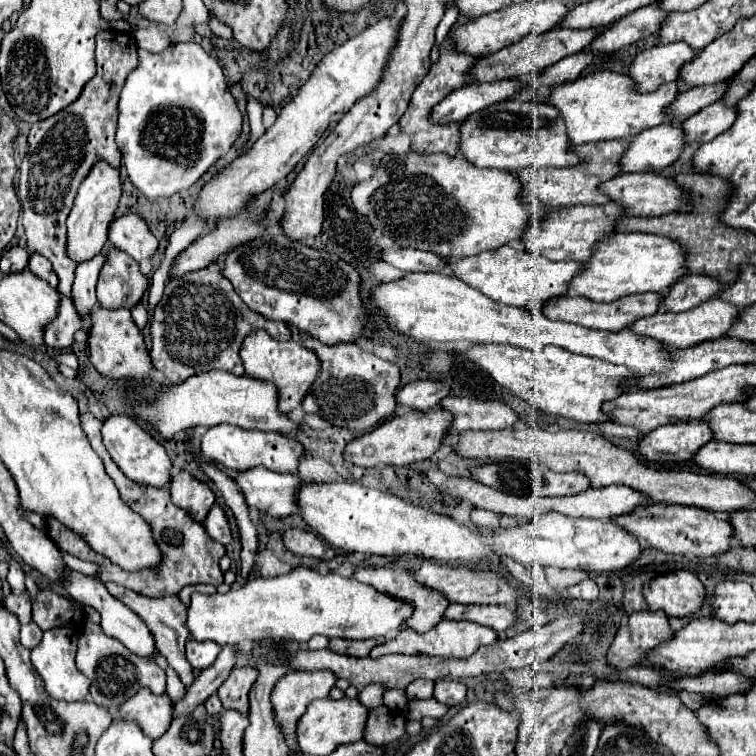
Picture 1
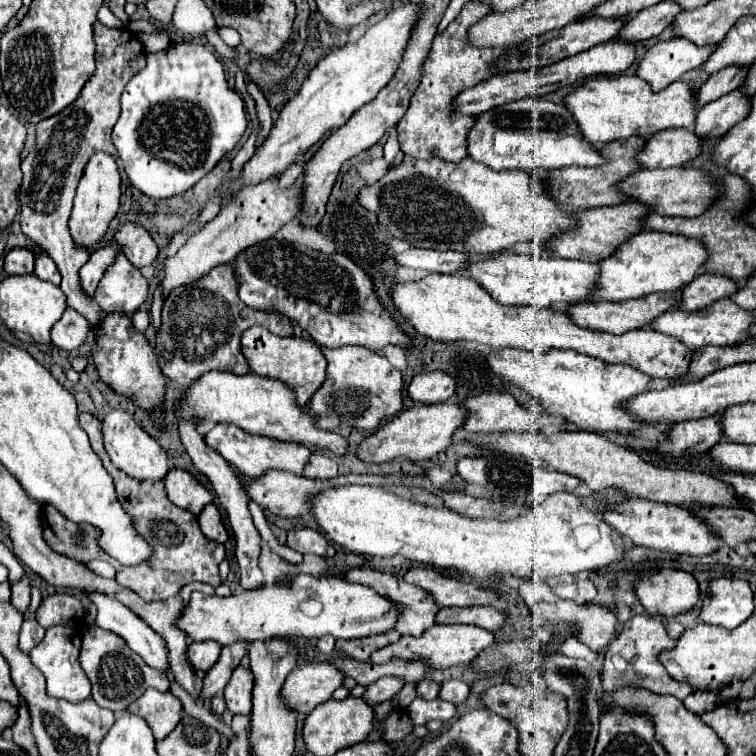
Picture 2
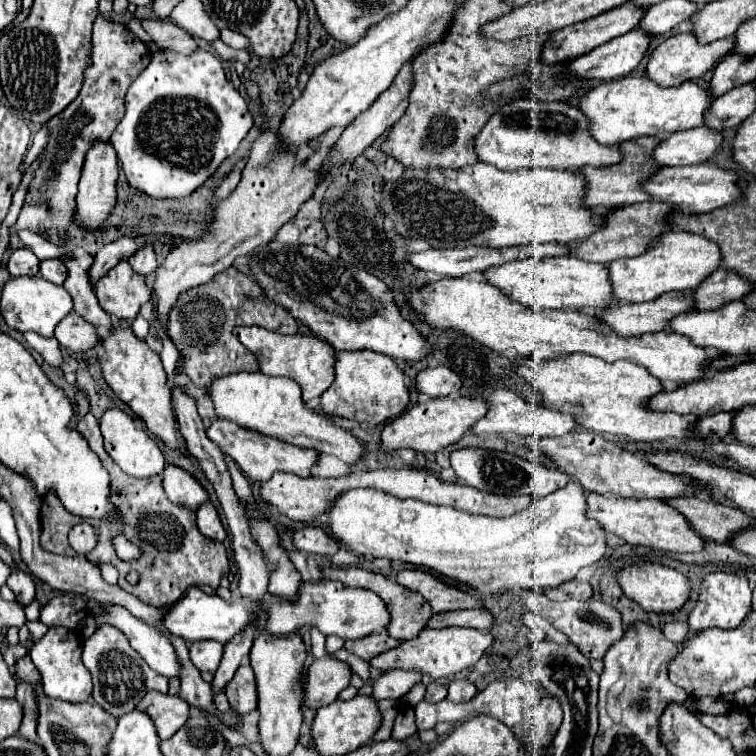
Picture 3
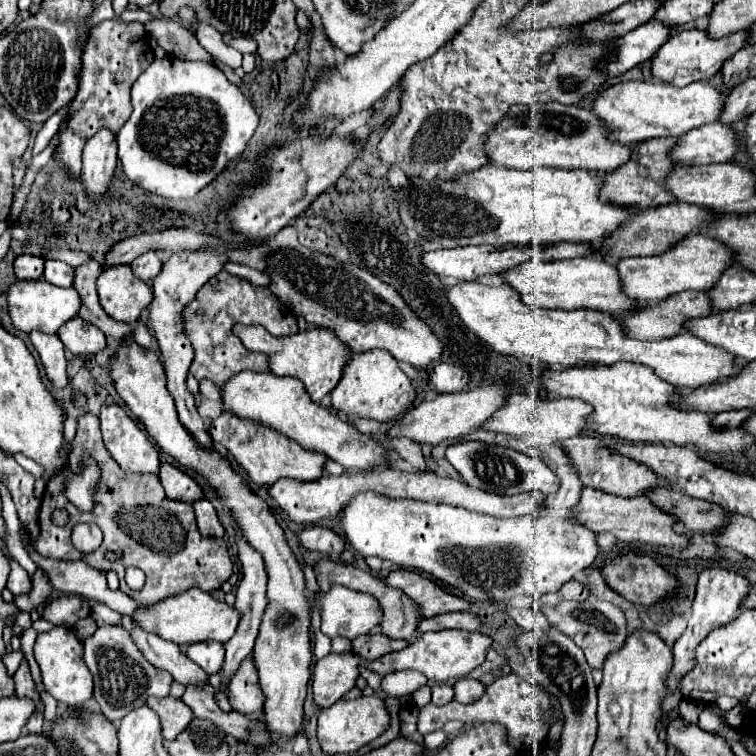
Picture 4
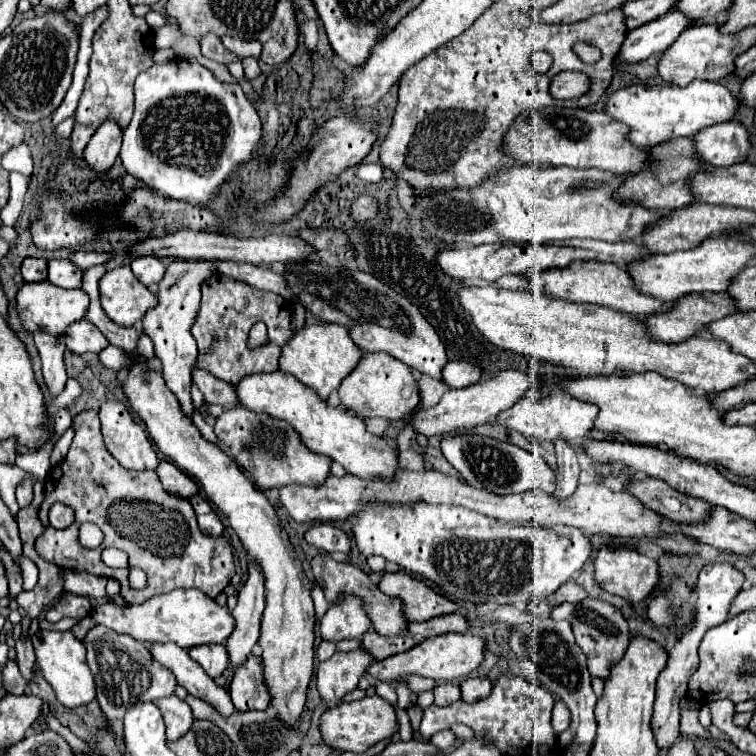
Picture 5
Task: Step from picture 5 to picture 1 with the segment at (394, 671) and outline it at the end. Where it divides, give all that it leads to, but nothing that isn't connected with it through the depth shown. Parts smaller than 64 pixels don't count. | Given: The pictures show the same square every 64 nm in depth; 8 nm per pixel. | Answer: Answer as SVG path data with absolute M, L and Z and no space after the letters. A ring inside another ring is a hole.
M442 620L440 624L436 624L432 630L418 634L414 630L402 628L398 638L390 640L390 642L382 642L378 644L372 652L370 658L380 658L386 654L426 654L426 656L442 656L442 658L468 658L472 656L480 646L488 646L496 642L496 632L492 628L480 626L476 622L454 622L454 620Z

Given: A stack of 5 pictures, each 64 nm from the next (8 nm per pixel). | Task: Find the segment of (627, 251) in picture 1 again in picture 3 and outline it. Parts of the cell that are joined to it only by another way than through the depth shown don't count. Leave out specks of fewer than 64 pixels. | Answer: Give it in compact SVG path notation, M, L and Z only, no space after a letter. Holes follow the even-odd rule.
M666 232L648 248L646 254L636 258L622 258L610 264L610 280L614 286L616 302L648 302L660 294L672 290L694 290L702 280L706 280L722 262L720 248L698 234L692 232Z

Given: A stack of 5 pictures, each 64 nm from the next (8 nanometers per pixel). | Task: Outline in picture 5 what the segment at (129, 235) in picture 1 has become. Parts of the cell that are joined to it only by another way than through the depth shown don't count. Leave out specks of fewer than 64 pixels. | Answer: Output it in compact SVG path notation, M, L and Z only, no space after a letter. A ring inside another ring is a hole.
M142 256L132 262L132 272L144 286L152 286L164 278L166 266L156 256Z

